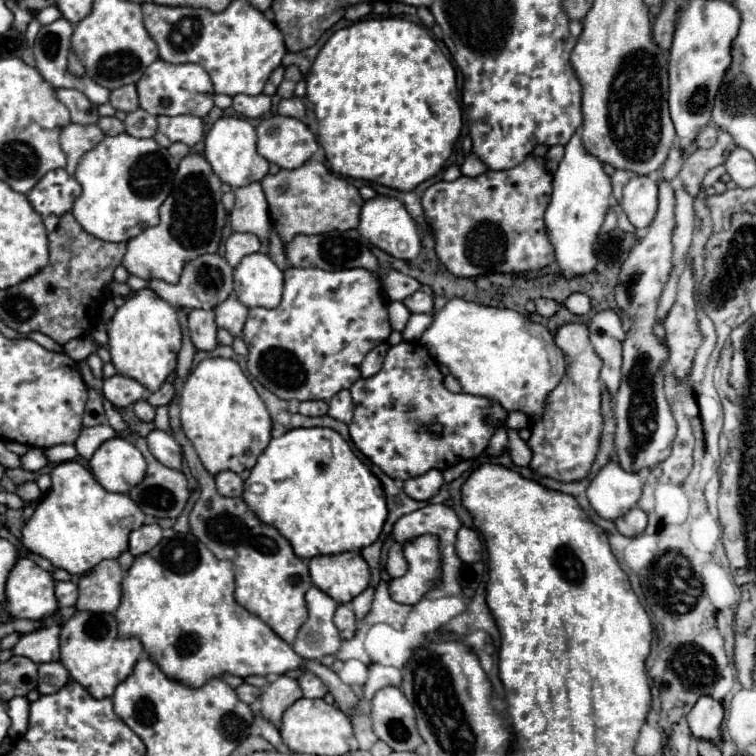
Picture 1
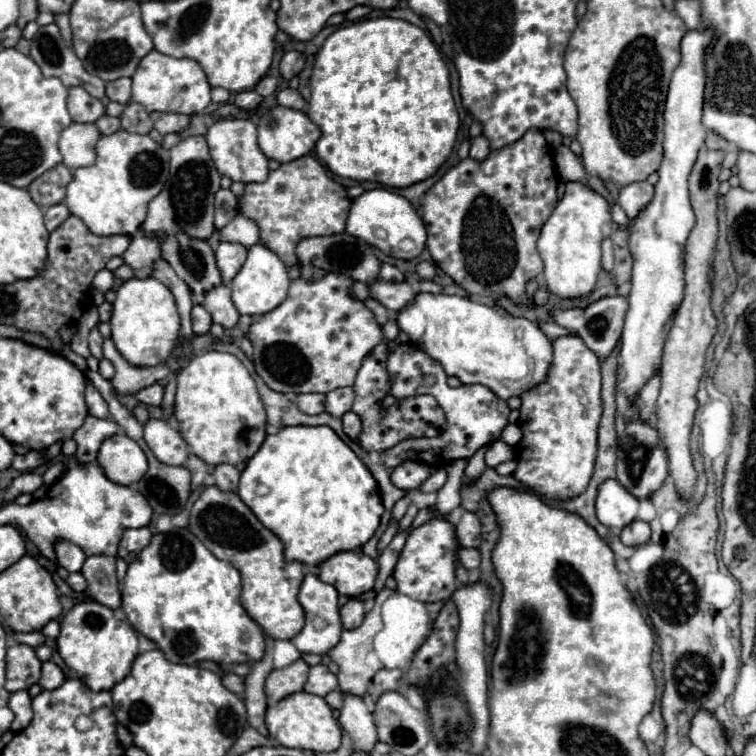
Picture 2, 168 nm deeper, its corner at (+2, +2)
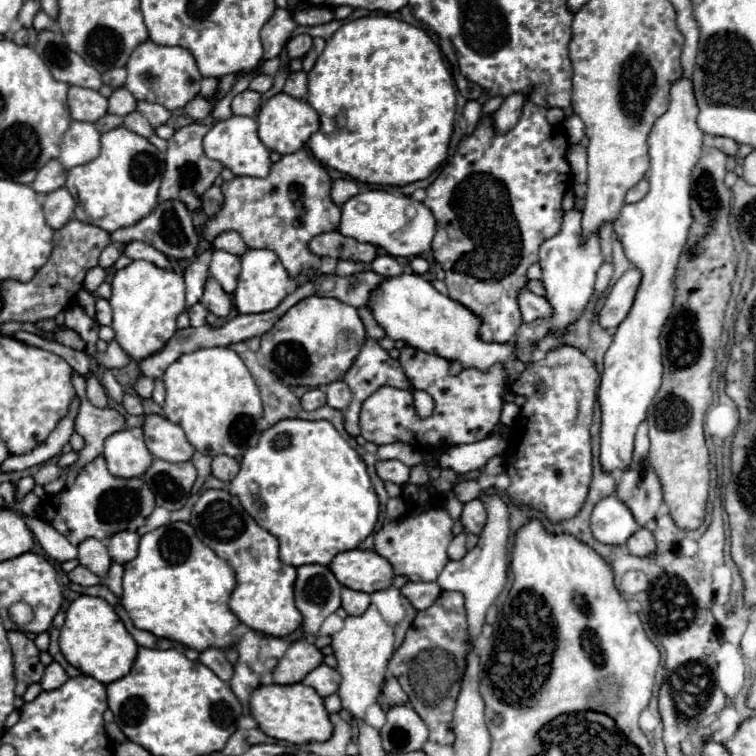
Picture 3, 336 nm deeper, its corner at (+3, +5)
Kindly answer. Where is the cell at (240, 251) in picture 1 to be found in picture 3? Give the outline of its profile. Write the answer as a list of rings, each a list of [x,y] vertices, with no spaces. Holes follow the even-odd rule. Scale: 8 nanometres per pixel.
[[[214,250],[212,260],[210,260],[210,276],[220,282],[220,286],[232,294],[236,290],[240,274],[240,256],[224,252],[224,250]]]

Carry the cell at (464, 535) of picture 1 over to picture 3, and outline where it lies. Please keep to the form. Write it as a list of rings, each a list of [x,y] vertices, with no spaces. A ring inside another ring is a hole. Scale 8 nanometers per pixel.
[[[476,498],[468,504],[464,504],[464,510],[462,510],[462,516],[460,516],[460,522],[464,526],[464,532],[466,534],[480,534],[484,524],[486,524],[486,508],[484,504]]]

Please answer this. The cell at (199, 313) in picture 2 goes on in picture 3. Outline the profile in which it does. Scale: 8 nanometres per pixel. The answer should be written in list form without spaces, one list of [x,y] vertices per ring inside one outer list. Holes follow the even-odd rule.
[[[198,302],[198,304],[194,304],[192,308],[190,308],[190,324],[192,326],[204,326],[206,324],[206,316],[208,316],[208,310]]]

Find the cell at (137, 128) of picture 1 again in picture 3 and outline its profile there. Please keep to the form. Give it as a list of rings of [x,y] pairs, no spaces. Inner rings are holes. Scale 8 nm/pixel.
[[[130,112],[128,116],[124,116],[124,128],[128,128],[128,130],[132,130],[132,132],[136,132],[136,134],[140,134],[140,136],[144,136],[144,138],[148,138],[152,132],[154,132],[154,128],[148,124],[148,120],[146,120],[146,116],[142,116],[140,112]]]

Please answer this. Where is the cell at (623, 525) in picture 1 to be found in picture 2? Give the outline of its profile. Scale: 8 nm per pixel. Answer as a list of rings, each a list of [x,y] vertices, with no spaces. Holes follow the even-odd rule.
[[[633,521],[629,527],[623,529],[621,533],[621,541],[623,545],[629,545],[629,547],[635,547],[635,545],[643,545],[647,543],[651,537],[651,527],[649,523],[645,521]]]

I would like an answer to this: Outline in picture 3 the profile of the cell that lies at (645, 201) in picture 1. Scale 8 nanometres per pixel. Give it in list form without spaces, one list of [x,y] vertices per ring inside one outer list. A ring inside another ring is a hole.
[[[640,180],[634,188],[628,190],[626,202],[638,202],[638,200],[642,200],[646,196],[646,192],[648,192],[648,180]]]

